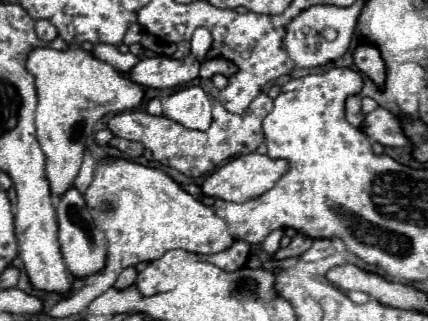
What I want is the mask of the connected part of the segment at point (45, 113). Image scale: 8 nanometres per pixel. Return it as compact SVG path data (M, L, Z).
M34 48L28 54L26 68L36 78L36 128L40 148L46 154L46 176L50 180L50 190L60 196L72 186L80 170L82 160L76 158L84 154L86 132L92 132L94 124L110 112L136 108L142 102L144 90L120 70L82 48Z

